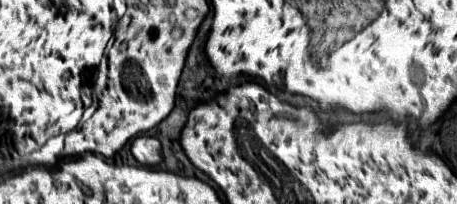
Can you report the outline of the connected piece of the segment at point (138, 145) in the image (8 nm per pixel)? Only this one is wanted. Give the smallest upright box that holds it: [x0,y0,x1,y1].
[131,136,163,166]

